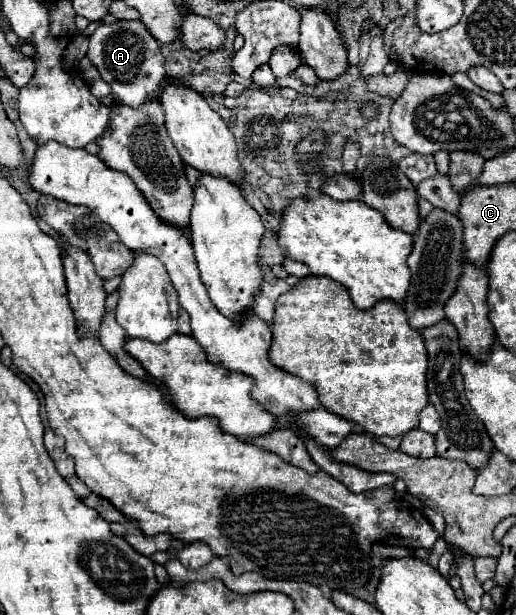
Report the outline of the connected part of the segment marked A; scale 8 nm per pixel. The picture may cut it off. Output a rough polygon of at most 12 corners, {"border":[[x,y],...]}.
{"border":[[140,21],[102,23],[86,55],[118,103],[142,109],[166,77]]}

